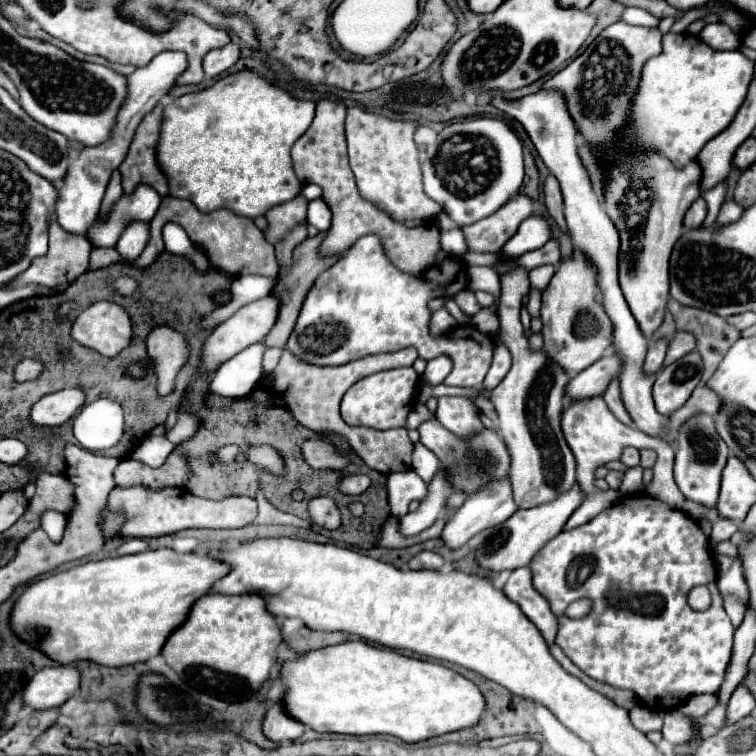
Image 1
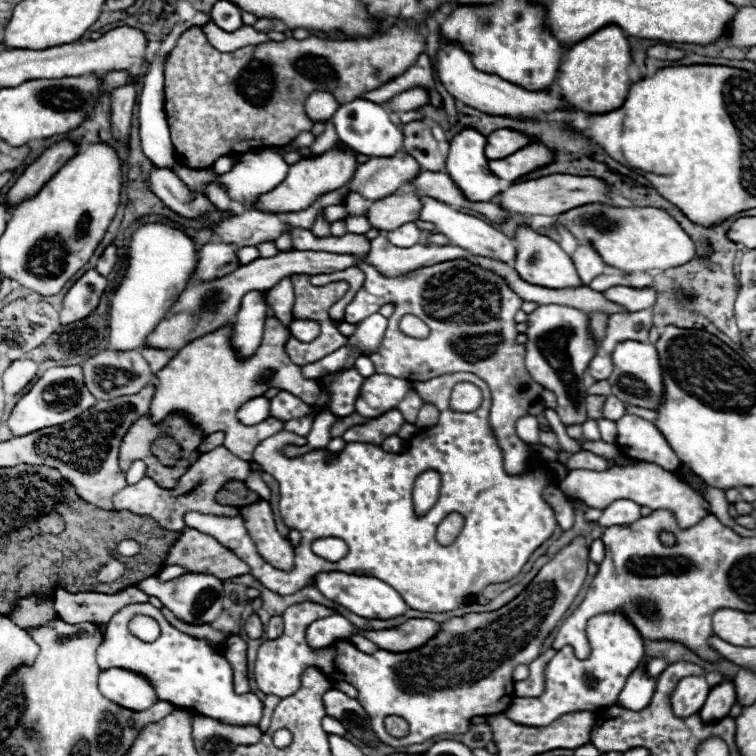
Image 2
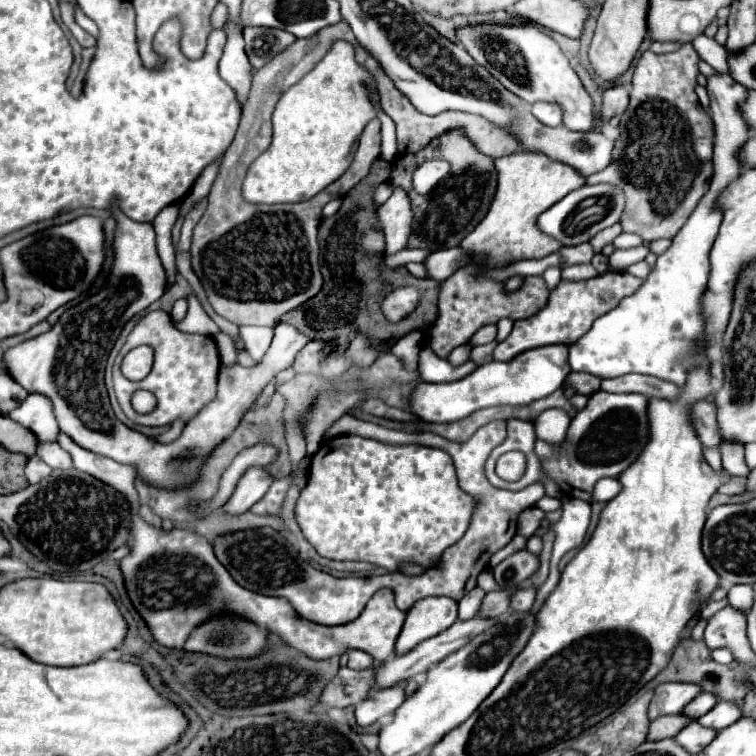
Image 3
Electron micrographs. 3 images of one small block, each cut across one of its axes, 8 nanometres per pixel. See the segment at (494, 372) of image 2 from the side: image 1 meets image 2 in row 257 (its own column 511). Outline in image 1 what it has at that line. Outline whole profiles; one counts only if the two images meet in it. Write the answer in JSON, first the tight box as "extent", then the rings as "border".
{"extent":[484,344,512,390],"border":[[[496,344],[496,346],[494,346],[494,360],[492,360],[492,366],[490,366],[488,374],[486,374],[486,378],[492,378],[492,382],[486,380],[484,386],[486,386],[488,390],[494,388],[494,386],[498,386],[498,384],[502,382],[502,378],[508,374],[510,364],[512,364],[512,360],[510,360],[510,350],[508,350],[504,344]]]}

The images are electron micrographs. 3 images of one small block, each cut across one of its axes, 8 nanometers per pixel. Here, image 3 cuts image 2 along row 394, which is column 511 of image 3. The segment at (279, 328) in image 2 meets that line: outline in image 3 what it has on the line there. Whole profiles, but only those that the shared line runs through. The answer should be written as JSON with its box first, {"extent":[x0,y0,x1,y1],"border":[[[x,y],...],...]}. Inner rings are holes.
{"extent":[426,152,586,358],"border":[[[514,152],[510,156],[502,156],[496,160],[496,170],[498,190],[486,214],[488,218],[482,220],[462,240],[462,248],[468,252],[488,254],[490,258],[494,258],[490,260],[494,268],[502,268],[516,260],[544,258],[552,252],[558,252],[562,244],[558,244],[558,240],[554,240],[552,236],[546,236],[538,228],[536,220],[544,210],[562,200],[568,192],[584,186],[586,178],[582,178],[580,172],[574,172],[574,168],[570,168],[568,164],[542,156],[542,152]],[[466,266],[460,268],[458,272],[454,272],[454,276],[450,276],[448,280],[442,282],[440,288],[440,316],[434,322],[428,331],[426,344],[440,356],[446,358],[456,346],[468,344],[470,338],[474,336],[474,332],[486,324],[496,324],[500,318],[530,318],[534,316],[538,310],[542,310],[542,306],[546,304],[550,292],[546,290],[546,282],[542,276],[530,276],[524,280],[524,286],[512,294],[504,294],[502,284],[486,280],[486,278],[476,278],[472,274],[474,266]]]}

